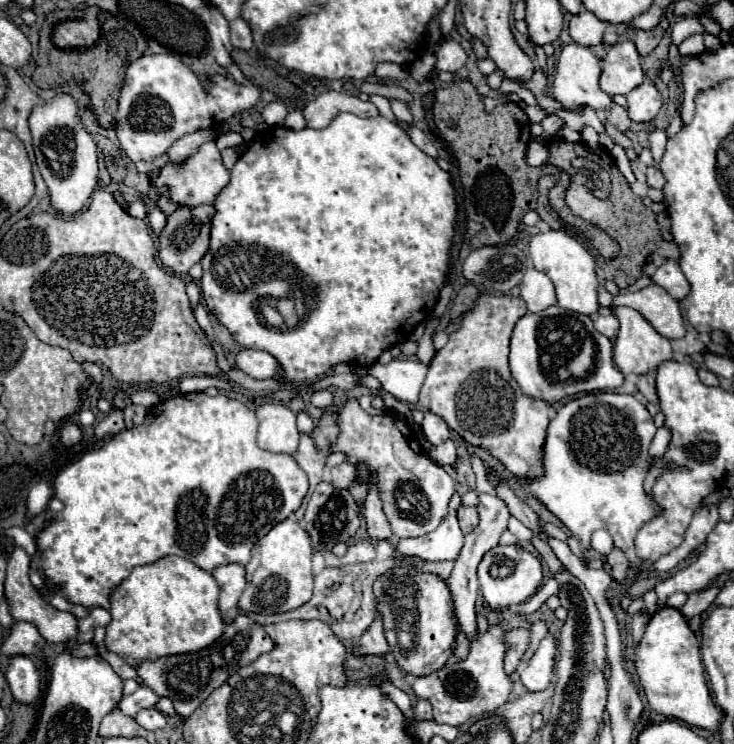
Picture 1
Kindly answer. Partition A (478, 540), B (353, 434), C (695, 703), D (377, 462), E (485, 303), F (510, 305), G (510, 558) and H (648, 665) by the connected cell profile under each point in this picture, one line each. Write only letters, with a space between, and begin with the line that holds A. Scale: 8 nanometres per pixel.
A
B D
C H
E F
G

